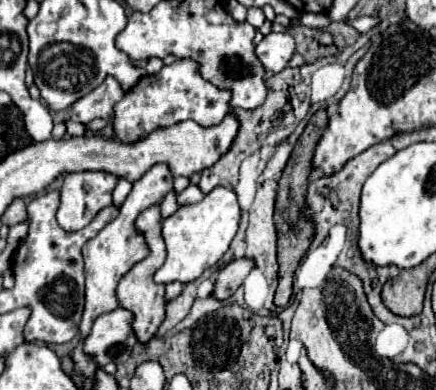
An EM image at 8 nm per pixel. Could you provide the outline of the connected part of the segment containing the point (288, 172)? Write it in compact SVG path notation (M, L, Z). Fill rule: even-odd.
M317 111L311 119L309 125L305 127L303 135L299 137L299 141L295 143L295 149L289 157L289 163L283 169L283 175L279 179L279 189L277 189L277 203L275 203L275 227L277 227L277 263L279 263L279 285L275 291L275 307L287 307L289 297L291 297L291 283L293 283L293 273L301 261L301 257L305 255L305 251L309 249L309 243L313 239L313 229L309 229L305 225L305 221L299 219L299 207L303 203L305 197L305 183L307 183L307 175L309 175L309 167L311 167L311 159L313 159L313 151L323 135L327 127L327 113L325 111Z

